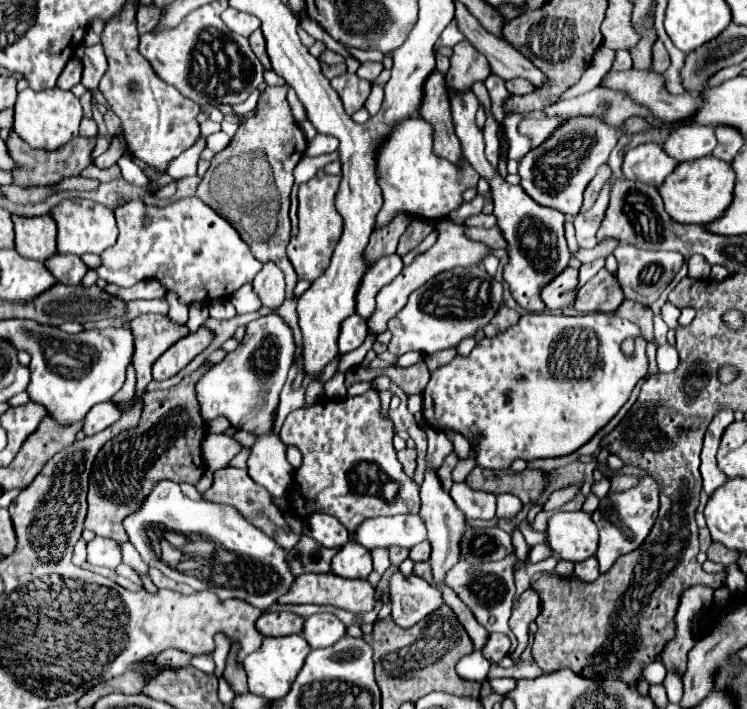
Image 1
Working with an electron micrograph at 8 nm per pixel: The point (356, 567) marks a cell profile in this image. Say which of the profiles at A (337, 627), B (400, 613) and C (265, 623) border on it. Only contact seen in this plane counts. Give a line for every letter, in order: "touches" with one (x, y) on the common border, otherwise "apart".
A: apart
B: apart
C: apart

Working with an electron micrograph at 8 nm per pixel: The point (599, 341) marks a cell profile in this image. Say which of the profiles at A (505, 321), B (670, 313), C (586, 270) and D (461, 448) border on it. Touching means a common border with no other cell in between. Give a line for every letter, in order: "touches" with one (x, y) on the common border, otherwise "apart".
A: touches (506, 329)
B: apart
C: apart
D: touches (460, 433)

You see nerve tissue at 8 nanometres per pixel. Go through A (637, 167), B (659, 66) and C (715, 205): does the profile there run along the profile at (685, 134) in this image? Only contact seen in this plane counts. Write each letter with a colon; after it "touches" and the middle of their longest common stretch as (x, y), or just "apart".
A: touches (669, 155)
B: apart
C: touches (696, 159)

